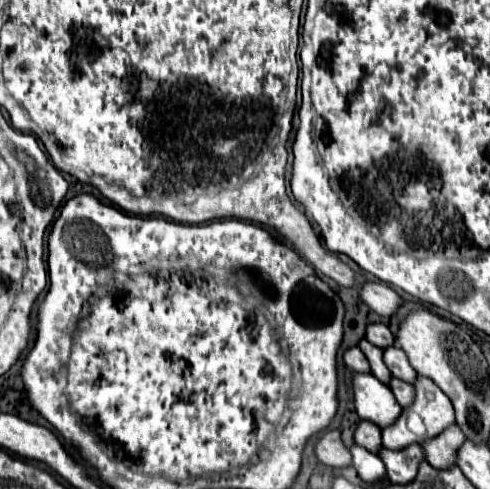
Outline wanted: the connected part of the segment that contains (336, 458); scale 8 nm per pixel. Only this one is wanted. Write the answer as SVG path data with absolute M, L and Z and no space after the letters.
M328 430L324 432L316 444L314 444L314 454L316 458L326 464L326 466L332 466L332 468L342 468L342 466L348 466L352 460L350 460L350 452L348 448L342 444L340 440L340 432L338 430Z

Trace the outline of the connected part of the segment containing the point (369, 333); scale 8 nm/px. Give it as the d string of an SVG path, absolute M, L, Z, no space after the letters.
M372 322L366 328L366 340L376 344L378 348L386 348L386 344L394 344L394 334L382 322Z

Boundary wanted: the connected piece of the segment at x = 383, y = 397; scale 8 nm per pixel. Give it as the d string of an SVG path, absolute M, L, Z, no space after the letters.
M354 372L352 392L354 392L354 406L358 416L362 420L370 420L378 424L380 428L386 428L386 424L392 424L394 416L402 412L390 388L382 384L374 374Z

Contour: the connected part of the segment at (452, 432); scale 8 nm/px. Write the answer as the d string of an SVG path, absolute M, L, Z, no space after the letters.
M452 424L442 434L434 436L434 438L426 438L420 444L420 448L426 454L426 460L430 466L446 468L446 466L454 464L454 448L458 448L458 444L462 444L462 440L466 440L464 432L458 428L458 424Z

